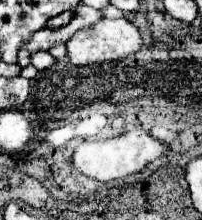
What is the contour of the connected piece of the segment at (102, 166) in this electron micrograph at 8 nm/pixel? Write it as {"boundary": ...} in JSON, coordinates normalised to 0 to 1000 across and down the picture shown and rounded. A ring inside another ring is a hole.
{"boundary":[[[653,586],[594,623],[515,632],[515,641],[436,641],[416,650],[356,714],[356,741],[386,777],[416,795],[475,814],[475,823],[564,823],[564,814],[614,814],[634,795],[693,786],[723,768],[752,732],[802,714],[822,695],[822,659],[782,632],[762,632],[733,595],[713,586]]]}

